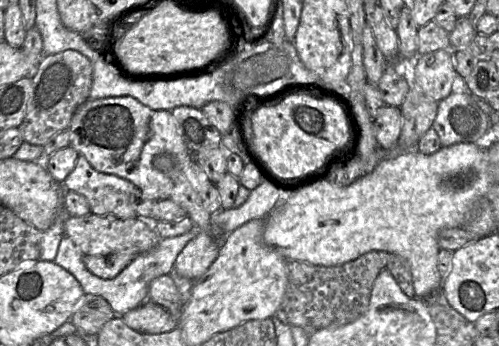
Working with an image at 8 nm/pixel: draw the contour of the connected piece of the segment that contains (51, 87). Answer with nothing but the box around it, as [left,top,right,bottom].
[18,51,92,147]

